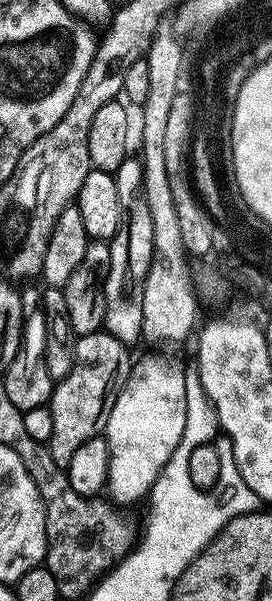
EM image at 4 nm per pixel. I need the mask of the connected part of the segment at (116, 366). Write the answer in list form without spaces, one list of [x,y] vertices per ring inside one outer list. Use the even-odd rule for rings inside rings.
[[[104,329],[76,339],[73,368],[64,381],[54,385],[53,396],[47,403],[52,417],[52,431],[47,445],[55,464],[68,468],[77,449],[87,444],[87,440],[104,435],[107,416],[111,416],[111,408],[115,408],[121,385],[131,373],[129,350],[126,343],[115,340],[115,336],[105,333]]]

